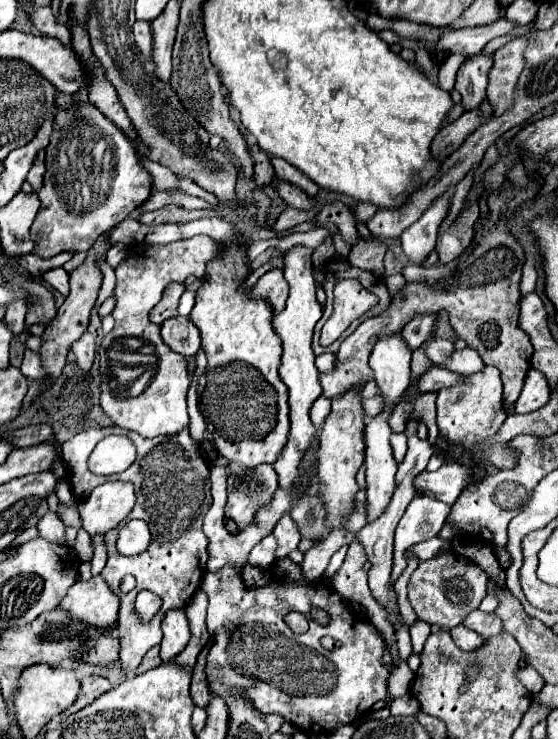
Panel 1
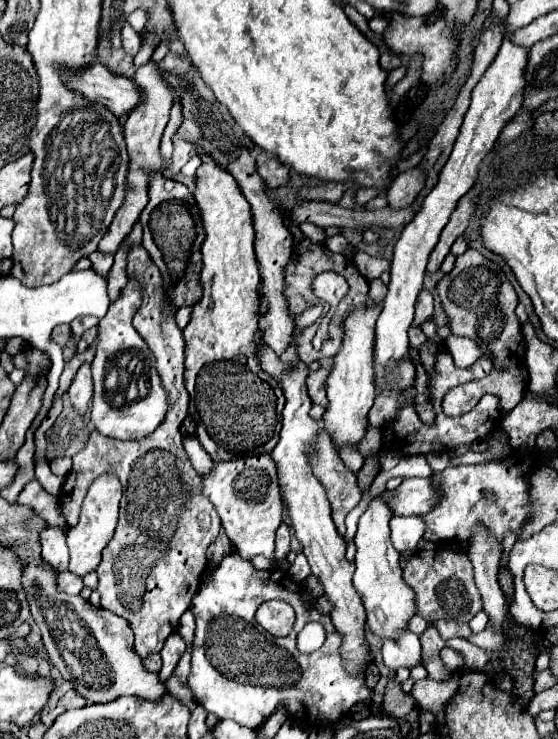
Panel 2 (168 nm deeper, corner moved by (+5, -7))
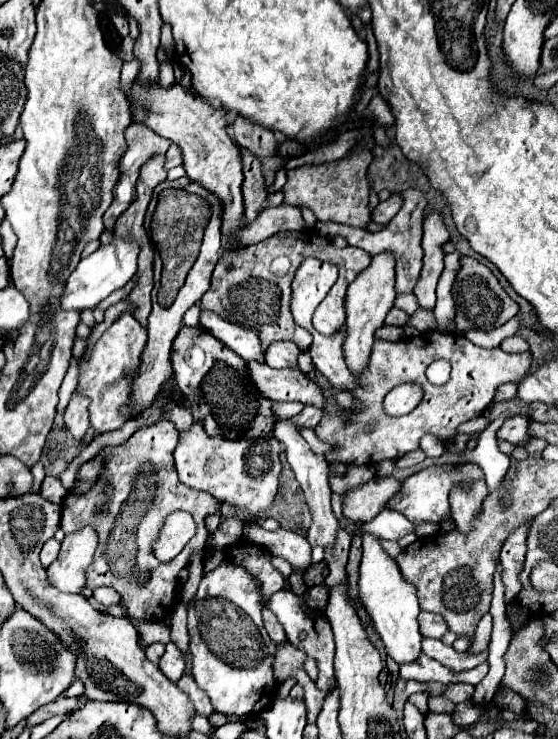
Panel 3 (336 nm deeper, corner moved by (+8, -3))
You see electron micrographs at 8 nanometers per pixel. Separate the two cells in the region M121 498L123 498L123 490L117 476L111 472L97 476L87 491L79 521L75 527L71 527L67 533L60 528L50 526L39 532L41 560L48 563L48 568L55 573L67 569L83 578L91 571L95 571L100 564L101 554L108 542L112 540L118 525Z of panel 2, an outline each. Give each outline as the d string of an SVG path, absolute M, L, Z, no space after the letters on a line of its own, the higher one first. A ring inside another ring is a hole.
M105 472L95 478L83 501L78 524L67 531L67 545L69 548L68 571L83 578L86 574L98 568L101 554L103 554L108 542L112 540L118 525L121 498L123 498L123 490L117 476L111 474L111 472Z
M50 527L39 532L41 560L48 563L48 568L55 573L68 569L69 548L67 533L60 528Z

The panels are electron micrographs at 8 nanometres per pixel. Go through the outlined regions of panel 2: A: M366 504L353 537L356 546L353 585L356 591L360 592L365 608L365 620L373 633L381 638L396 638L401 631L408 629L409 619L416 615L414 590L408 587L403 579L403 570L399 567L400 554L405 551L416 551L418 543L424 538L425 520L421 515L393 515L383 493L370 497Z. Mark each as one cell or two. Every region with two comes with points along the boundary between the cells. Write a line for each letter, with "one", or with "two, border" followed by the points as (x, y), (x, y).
A: two, border (393, 515), (388, 521), (389, 538), (391, 544), (400, 553)

